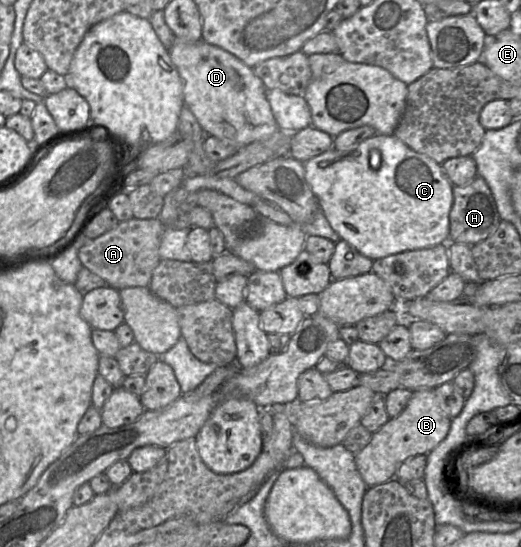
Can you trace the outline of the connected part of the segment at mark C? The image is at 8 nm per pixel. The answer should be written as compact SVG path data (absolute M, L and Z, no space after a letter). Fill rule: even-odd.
M375 134L359 143L355 148L340 151L331 148L328 151L303 163L304 174L308 185L317 199L320 210L340 238L353 246L360 254L377 260L389 255L431 248L438 244L449 243L449 213L453 205L453 185L446 177L441 164L425 154L416 152L398 139L395 135Z

